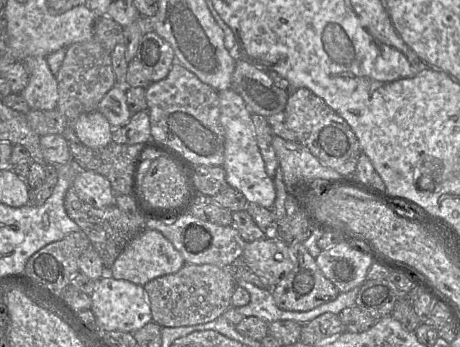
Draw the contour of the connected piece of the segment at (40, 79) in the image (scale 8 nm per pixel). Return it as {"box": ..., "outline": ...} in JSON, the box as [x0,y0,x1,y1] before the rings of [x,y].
{"box":[20,56,58,110],"outline":[[[29,56],[23,60],[29,74],[27,86],[20,92],[31,110],[53,110],[58,101],[58,84],[46,57]]]}

